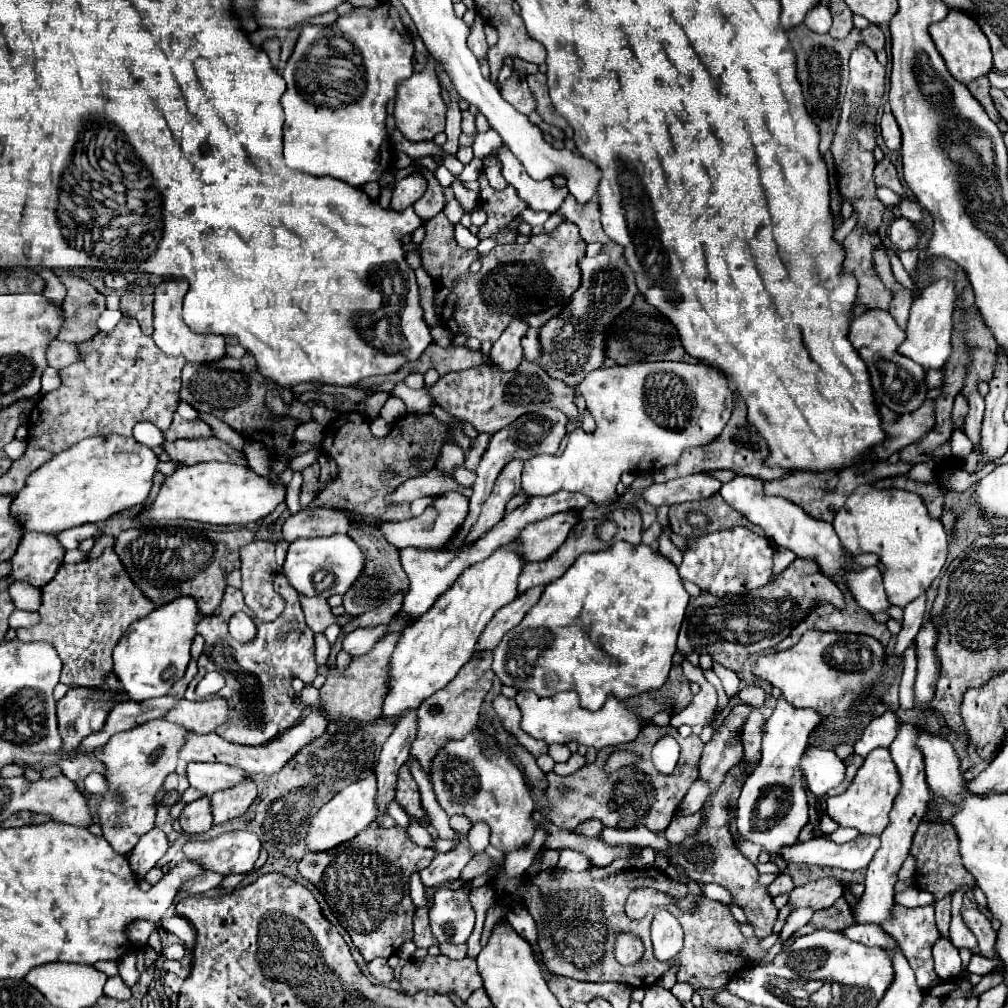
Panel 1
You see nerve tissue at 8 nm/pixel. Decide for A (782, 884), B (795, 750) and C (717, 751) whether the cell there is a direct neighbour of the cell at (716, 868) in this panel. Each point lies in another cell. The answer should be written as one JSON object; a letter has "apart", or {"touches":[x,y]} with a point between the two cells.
{"A":{"touches":[768,893]},"B":{"touches":[740,790]},"C":{"touches":[724,778]}}

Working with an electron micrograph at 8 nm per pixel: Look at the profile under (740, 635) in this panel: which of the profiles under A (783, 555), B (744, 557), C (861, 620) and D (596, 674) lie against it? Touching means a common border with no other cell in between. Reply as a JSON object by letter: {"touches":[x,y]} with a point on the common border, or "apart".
{"A":{"touches":[786,567]},"B":{"touches":[737,595]},"C":{"touches":[810,610]},"D":{"touches":[681,623]}}

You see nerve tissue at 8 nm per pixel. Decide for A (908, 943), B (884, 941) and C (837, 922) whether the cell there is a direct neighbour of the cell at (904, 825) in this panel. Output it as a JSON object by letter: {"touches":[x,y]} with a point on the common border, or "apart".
{"A":{"touches":[890,915]},"B":{"touches":[867,923]},"C":{"touches":[853,916]}}

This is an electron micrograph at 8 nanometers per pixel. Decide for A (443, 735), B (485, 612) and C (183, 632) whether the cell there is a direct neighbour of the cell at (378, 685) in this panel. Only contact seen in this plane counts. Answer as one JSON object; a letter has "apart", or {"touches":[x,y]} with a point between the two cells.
{"A":"apart","B":{"touches":[387,674]},"C":"apart"}

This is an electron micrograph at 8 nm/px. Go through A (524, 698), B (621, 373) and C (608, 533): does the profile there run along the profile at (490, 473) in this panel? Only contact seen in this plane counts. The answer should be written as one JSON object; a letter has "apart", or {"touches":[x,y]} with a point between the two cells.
{"A":"apart","B":{"touches":[538,454]},"C":"apart"}

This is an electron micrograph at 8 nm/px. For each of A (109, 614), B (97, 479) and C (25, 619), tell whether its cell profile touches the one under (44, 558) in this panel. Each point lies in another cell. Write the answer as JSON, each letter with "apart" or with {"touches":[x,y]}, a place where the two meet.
{"A":{"touches":[53,577]},"B":{"touches":[39,532]},"C":"apart"}

